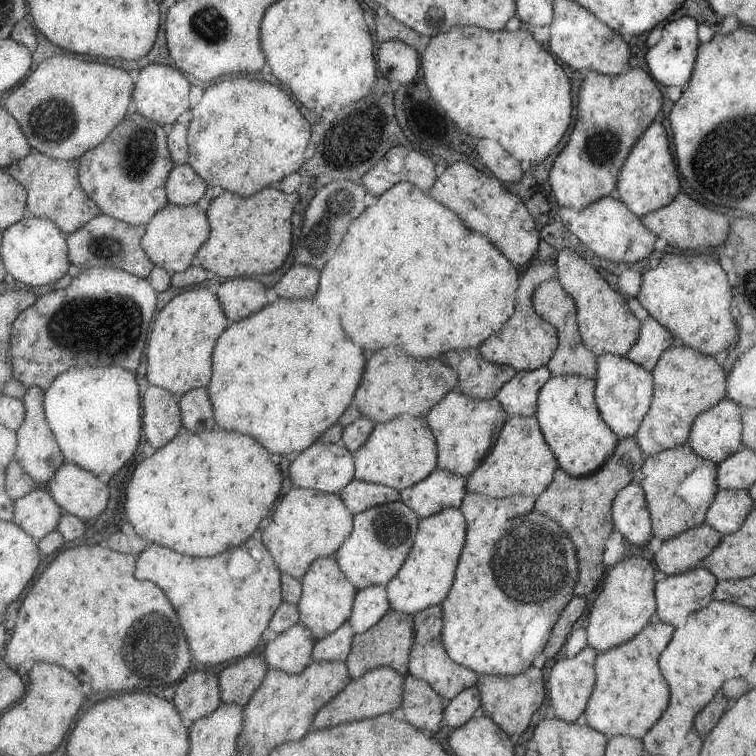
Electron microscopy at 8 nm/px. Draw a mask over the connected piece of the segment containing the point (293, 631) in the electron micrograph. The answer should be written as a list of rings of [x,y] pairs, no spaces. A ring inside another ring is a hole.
[[[297,623],[276,636],[264,648],[264,657],[271,669],[301,674],[314,659],[317,638],[312,628]]]

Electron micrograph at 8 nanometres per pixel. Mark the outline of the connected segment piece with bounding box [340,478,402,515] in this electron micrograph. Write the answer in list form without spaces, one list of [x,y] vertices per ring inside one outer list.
[[[355,478],[340,495],[350,512],[356,515],[367,509],[398,501],[402,498],[402,491]]]

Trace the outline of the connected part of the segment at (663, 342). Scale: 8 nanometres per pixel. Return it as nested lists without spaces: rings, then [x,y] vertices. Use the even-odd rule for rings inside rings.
[[[651,315],[641,323],[637,340],[625,357],[651,372],[661,353],[672,346],[674,336]]]

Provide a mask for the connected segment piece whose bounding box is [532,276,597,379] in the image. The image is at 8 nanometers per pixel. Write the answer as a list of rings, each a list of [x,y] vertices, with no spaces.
[[[555,276],[541,282],[532,294],[533,310],[555,327],[558,336],[558,345],[555,352],[549,357],[546,367],[550,376],[581,375],[594,379],[596,376],[596,356],[583,344],[576,321],[576,306],[574,300],[565,292]]]

